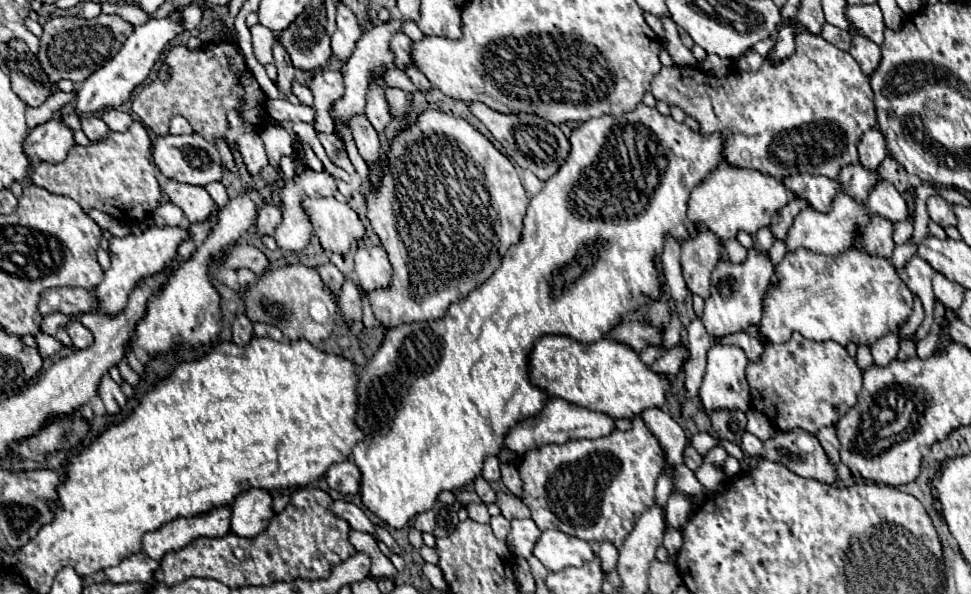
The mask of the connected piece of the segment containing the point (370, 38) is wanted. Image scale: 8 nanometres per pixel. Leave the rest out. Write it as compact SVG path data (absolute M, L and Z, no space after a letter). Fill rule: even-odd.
M390 20L390 22L386 22L386 24L376 24L372 32L362 34L362 38L360 38L358 44L356 44L356 50L352 52L352 56L350 56L348 62L346 62L346 70L344 70L346 94L342 96L342 100L338 100L338 102L332 106L330 114L332 114L334 118L340 118L340 120L348 122L354 114L362 114L362 112L364 112L364 96L366 96L366 92L368 92L368 72L372 72L372 68L376 68L376 72L382 74L384 68L392 64L394 54L390 52L388 42L390 42L390 36L392 36L394 32L398 32L398 28L400 28L400 22Z

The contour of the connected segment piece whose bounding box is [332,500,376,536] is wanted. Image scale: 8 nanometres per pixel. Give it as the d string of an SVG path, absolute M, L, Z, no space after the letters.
M336 500L332 504L332 512L336 512L336 516L344 518L354 530L362 530L362 532L370 532L372 536L374 534L374 524L368 520L368 516L352 502L344 502L344 500Z

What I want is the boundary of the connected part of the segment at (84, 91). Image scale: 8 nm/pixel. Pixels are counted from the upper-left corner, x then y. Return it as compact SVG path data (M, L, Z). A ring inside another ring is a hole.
M204 2L190 4L182 10L180 20L170 20L170 18L150 20L144 26L134 28L132 34L128 36L128 40L124 42L124 46L118 50L118 54L108 64L104 64L100 70L96 70L88 80L84 80L80 84L80 88L78 88L78 110L80 112L100 112L104 108L120 106L120 104L128 102L134 88L148 78L152 66L160 58L166 44L170 44L176 36L180 36L186 30L190 32L194 28L200 28L200 24L204 20L204 14L206 14L206 4Z

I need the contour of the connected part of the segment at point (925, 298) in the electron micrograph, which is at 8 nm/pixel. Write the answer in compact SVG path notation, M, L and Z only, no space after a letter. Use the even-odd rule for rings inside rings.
M912 256L900 270L898 270L898 276L900 280L908 286L908 290L912 294L916 294L922 304L924 304L924 312L926 312L926 320L924 324L918 328L918 340L924 340L924 330L926 326L932 322L934 318L934 306L936 306L936 300L934 300L934 292L932 292L932 284L930 284L930 278L932 278L932 266L924 260L920 260L918 256Z

